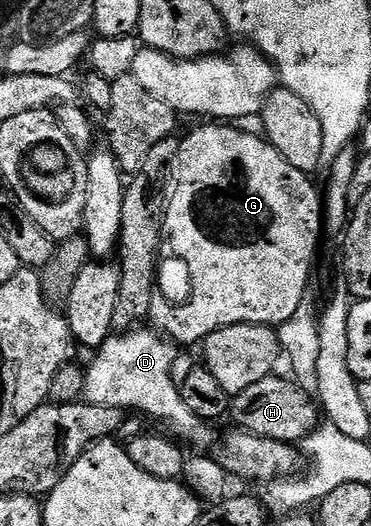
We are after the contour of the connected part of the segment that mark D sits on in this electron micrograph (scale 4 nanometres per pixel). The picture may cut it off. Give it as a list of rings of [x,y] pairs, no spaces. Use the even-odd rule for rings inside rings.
[[[151,329],[143,330],[113,333],[100,345],[96,360],[85,369],[87,376],[83,393],[86,402],[124,409],[132,407],[132,412],[152,415],[153,418],[168,423],[184,444],[214,448],[217,443],[217,434],[211,428],[214,426],[208,420],[192,415],[189,405],[185,405],[183,399],[173,397],[171,366],[177,354],[176,348],[162,334]]]

